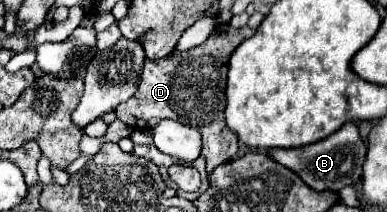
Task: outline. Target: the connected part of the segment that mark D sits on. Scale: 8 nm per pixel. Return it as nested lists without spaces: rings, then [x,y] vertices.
[[[226,24],[214,30],[204,44],[190,48],[184,54],[170,54],[158,62],[146,60],[136,94],[116,108],[118,120],[140,130],[154,128],[160,118],[174,118],[182,124],[198,128],[202,134],[202,156],[206,158],[206,170],[212,174],[216,166],[230,162],[238,152],[238,136],[226,126],[224,120],[226,74],[232,52],[246,38],[254,36],[254,32],[256,30],[250,30],[250,26],[232,28]]]

